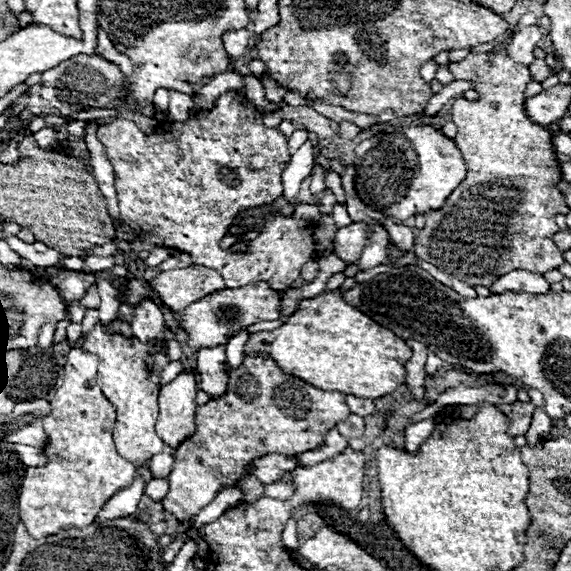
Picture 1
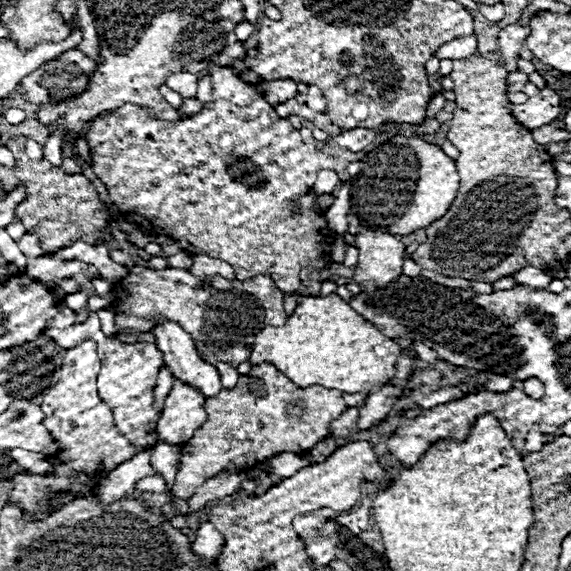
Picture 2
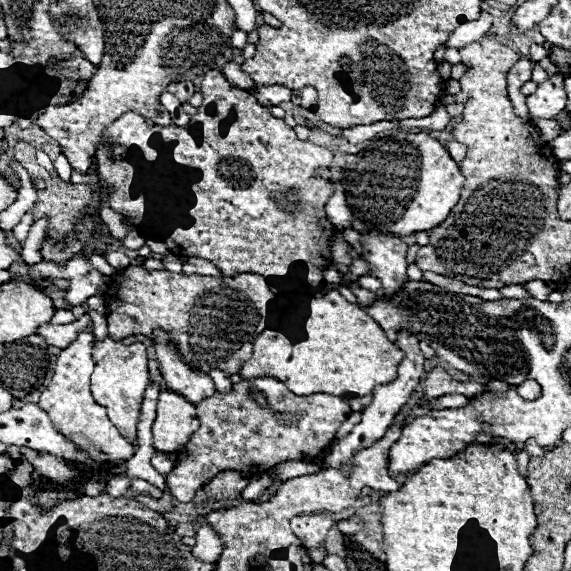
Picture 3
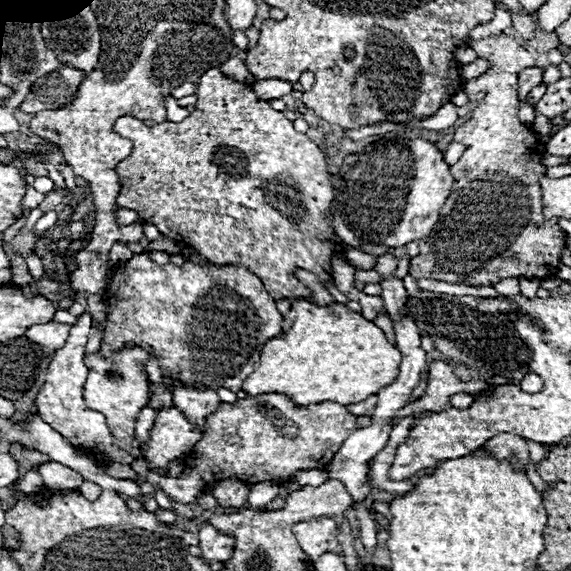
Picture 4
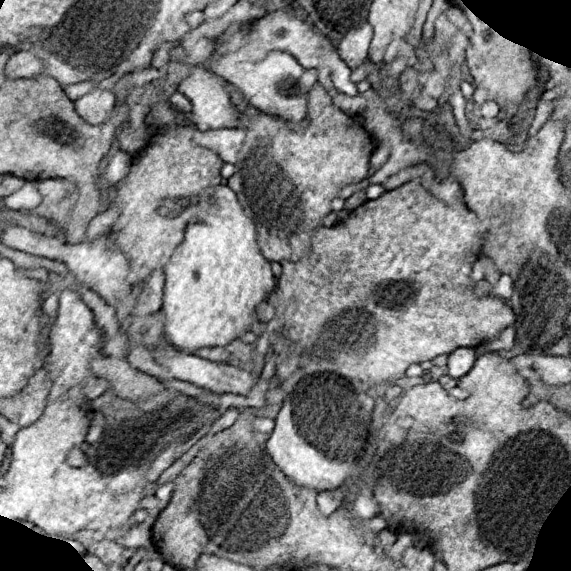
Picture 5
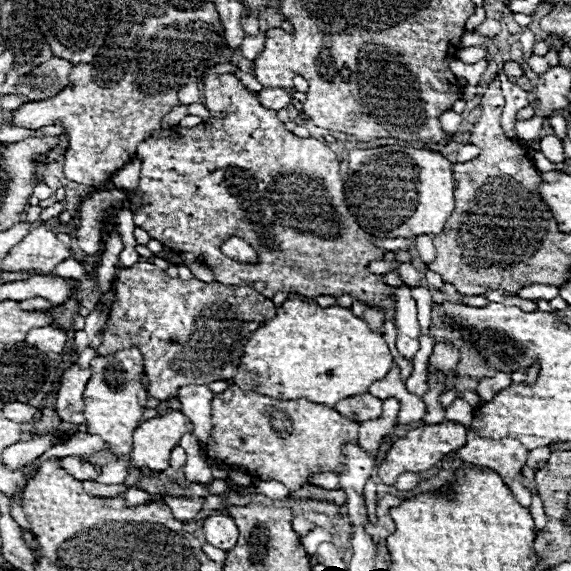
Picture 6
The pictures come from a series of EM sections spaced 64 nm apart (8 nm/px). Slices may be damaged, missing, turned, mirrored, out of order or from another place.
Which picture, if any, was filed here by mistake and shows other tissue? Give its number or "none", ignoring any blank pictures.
none

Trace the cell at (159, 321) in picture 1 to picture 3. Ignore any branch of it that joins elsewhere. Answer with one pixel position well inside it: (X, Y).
(186, 380)

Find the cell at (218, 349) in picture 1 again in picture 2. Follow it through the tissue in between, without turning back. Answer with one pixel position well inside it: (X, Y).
(229, 375)

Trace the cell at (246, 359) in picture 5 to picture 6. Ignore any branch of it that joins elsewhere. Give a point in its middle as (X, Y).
(375, 318)

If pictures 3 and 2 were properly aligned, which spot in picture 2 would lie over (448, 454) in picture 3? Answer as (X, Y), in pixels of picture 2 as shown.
(447, 451)

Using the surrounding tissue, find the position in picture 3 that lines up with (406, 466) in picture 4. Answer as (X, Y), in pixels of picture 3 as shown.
(401, 465)

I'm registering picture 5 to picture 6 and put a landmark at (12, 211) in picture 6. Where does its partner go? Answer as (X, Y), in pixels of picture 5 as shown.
(477, 73)

